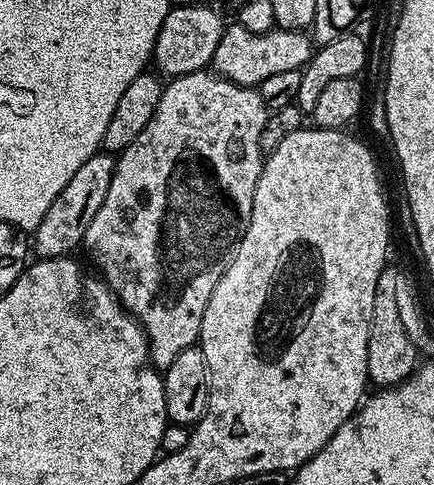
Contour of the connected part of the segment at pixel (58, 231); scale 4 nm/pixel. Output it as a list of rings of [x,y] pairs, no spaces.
[[[107,151],[96,153],[82,167],[78,167],[78,172],[70,178],[70,183],[62,187],[62,192],[54,203],[50,203],[50,211],[46,211],[46,219],[38,223],[34,230],[36,245],[34,241],[34,253],[37,258],[63,257],[71,254],[72,249],[80,249],[84,244],[86,227],[94,220],[94,215],[98,215],[98,207],[102,207],[102,199],[106,199],[106,191],[110,191],[110,179],[114,175],[116,157]]]

